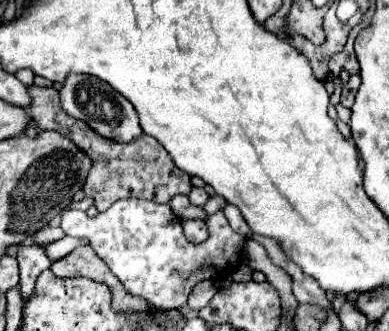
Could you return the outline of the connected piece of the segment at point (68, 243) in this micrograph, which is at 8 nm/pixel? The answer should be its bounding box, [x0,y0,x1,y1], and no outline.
[46,237,88,261]

